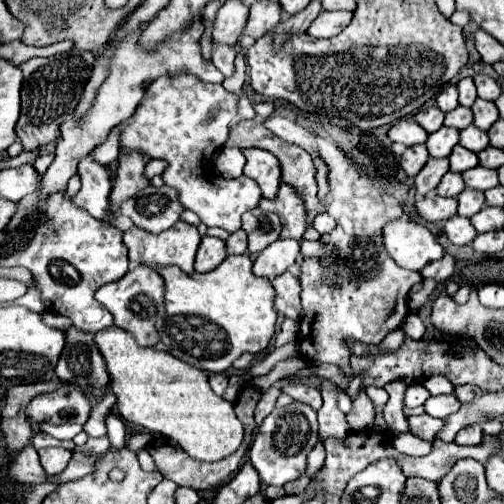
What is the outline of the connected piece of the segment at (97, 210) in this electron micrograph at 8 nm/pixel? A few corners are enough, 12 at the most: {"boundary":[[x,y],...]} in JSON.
{"boundary":[[89,155],[79,163],[75,203],[113,223],[111,179]]}

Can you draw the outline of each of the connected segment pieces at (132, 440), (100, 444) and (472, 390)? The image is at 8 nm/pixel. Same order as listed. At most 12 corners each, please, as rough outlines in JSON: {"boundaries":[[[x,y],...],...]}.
{"boundaries":[[[140,432],[130,435],[128,447],[137,454],[147,446],[152,435]],[[89,437],[74,451],[101,454],[110,447],[108,437]],[[471,385],[455,387],[455,395],[463,405],[481,397],[483,391]]]}

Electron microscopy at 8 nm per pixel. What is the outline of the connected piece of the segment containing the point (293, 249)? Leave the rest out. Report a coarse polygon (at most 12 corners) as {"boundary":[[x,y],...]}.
{"boundary":[[277,239],[257,255],[253,273],[275,279],[299,257],[299,241]]}

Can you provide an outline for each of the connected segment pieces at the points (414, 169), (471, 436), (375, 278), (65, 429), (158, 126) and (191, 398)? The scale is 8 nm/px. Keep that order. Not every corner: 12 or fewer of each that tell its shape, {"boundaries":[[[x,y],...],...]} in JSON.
{"boundaries":[[[411,145],[401,155],[401,167],[415,177],[427,163],[425,145]],[[479,425],[465,427],[455,437],[459,445],[479,445]],[[345,153],[329,169],[321,265],[301,269],[299,353],[349,373],[349,343],[379,343],[407,317],[421,275],[395,263],[387,205]],[[37,425],[55,439],[73,439],[81,425]],[[191,75],[155,79],[121,129],[127,153],[167,161],[163,183],[229,233],[253,179],[209,177],[237,95]],[[123,329],[95,333],[117,411],[199,461],[243,441],[207,375]]]}

